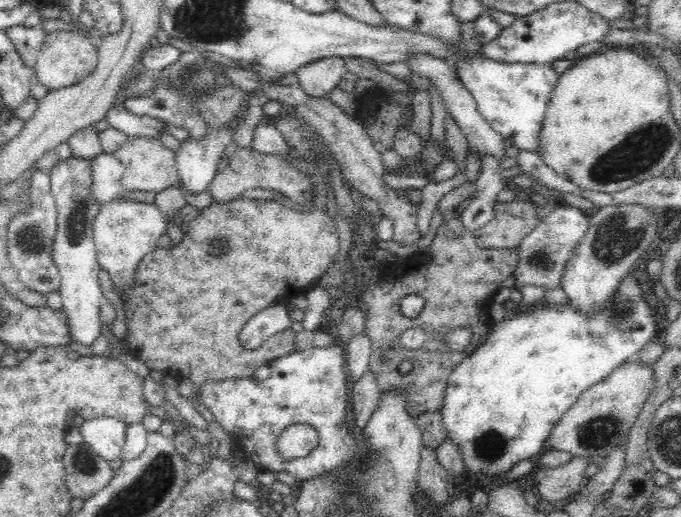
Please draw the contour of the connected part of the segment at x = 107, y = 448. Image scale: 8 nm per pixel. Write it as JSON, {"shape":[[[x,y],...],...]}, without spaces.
{"shape":[[[104,416],[85,420],[80,426],[83,442],[105,461],[121,458],[127,424]]]}

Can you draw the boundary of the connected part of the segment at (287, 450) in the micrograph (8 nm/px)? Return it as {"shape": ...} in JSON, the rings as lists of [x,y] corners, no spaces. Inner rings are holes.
{"shape":[[[292,424],[278,436],[276,450],[286,460],[302,458],[308,456],[318,446],[318,442],[318,431],[312,425]]]}

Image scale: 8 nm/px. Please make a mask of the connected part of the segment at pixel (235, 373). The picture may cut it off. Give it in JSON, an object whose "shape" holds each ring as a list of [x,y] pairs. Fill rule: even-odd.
{"shape":[[[239,198],[229,200],[227,203],[218,203],[212,201],[210,205],[204,207],[202,212],[196,216],[195,220],[189,222],[189,230],[184,234],[184,239],[175,249],[158,248],[148,255],[138,264],[135,272],[135,283],[128,291],[123,291],[120,298],[124,302],[126,332],[123,340],[127,343],[133,356],[142,361],[150,371],[162,372],[169,376],[180,376],[180,378],[190,379],[194,385],[193,392],[199,400],[199,388],[204,381],[221,381],[226,379],[241,379],[252,377],[256,370],[261,366],[269,366],[272,360],[280,358],[287,354],[298,352],[296,344],[293,343],[294,332],[292,330],[280,331],[274,334],[260,348],[244,348],[239,344],[239,332],[241,328],[257,312],[268,308],[273,303],[282,302],[296,298],[296,296],[306,296],[314,284],[328,271],[329,265],[332,264],[338,256],[340,249],[340,238],[335,227],[334,219],[330,218],[326,212],[320,209],[306,208],[303,212],[297,212],[293,208],[288,208],[283,204],[273,200]]]}

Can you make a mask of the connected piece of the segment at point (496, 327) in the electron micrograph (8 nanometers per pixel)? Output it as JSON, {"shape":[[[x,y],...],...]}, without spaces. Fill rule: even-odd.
{"shape":[[[630,269],[622,278],[622,282],[618,284],[618,290],[612,298],[610,304],[606,304],[602,309],[598,309],[593,313],[580,313],[572,303],[564,304],[564,306],[549,306],[546,302],[540,306],[529,309],[526,312],[519,312],[513,318],[502,319],[500,321],[492,322],[490,332],[486,340],[476,347],[476,351],[472,352],[465,360],[462,360],[450,374],[447,375],[447,387],[444,390],[444,402],[439,409],[442,413],[442,426],[446,430],[448,439],[452,439],[460,451],[460,457],[464,461],[464,468],[469,470],[472,474],[477,474],[485,480],[503,478],[517,462],[526,460],[534,454],[542,453],[547,449],[546,442],[550,431],[555,427],[555,424],[562,418],[562,415],[577,401],[577,398],[593,384],[598,384],[604,380],[616,368],[622,364],[629,362],[630,358],[634,357],[648,342],[660,335],[656,327],[656,317],[652,314],[650,306],[644,300],[643,292],[640,289],[638,280],[634,278],[633,269]]]}

